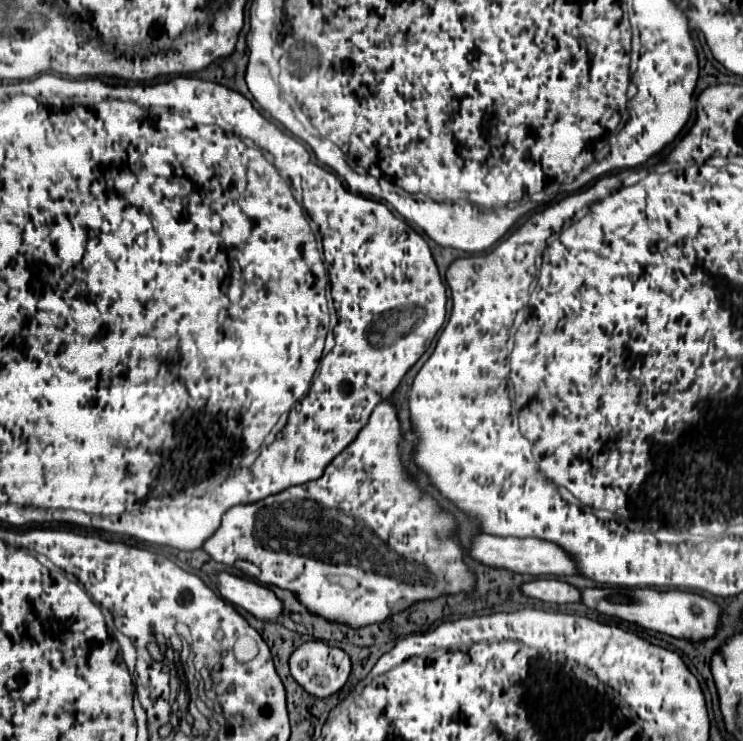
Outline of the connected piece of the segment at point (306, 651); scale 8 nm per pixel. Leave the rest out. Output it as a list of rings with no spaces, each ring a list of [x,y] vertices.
[[[304,642],[290,656],[290,674],[308,694],[328,698],[346,684],[350,658],[336,646]]]

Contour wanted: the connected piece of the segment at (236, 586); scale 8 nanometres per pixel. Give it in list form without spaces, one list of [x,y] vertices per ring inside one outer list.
[[[228,572],[218,574],[218,590],[224,600],[234,606],[244,608],[246,612],[254,614],[258,620],[280,622],[280,610],[284,610],[280,598],[274,592],[254,580],[238,578]]]

